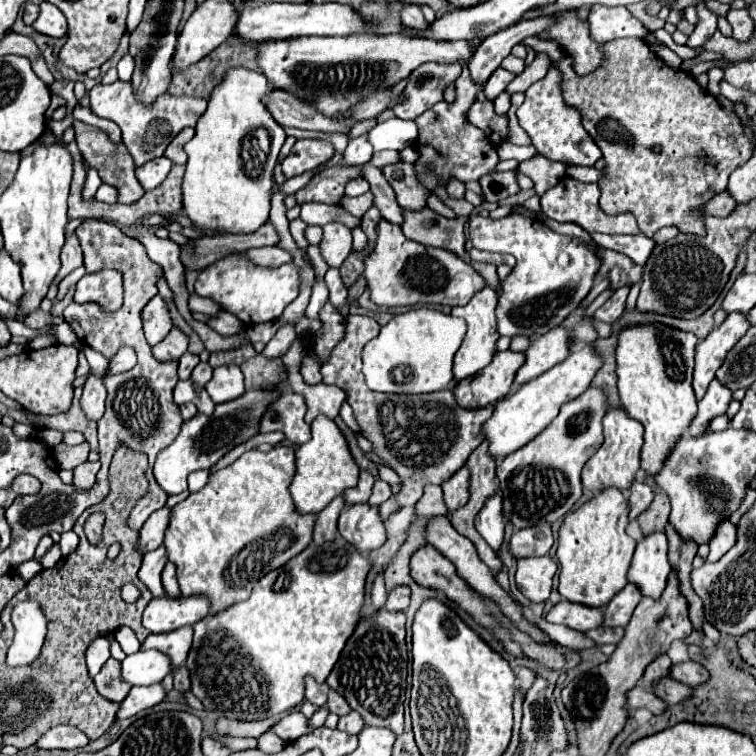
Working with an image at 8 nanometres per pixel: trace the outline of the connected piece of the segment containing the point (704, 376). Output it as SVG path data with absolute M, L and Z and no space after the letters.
M727 313L727 319L715 327L703 343L697 345L695 353L695 373L693 373L693 389L697 399L701 399L715 379L721 361L725 361L729 349L747 333L749 319L743 313Z

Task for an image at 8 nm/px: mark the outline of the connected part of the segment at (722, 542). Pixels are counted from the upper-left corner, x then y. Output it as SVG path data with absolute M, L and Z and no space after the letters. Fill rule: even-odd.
M721 521L721 525L717 527L717 533L713 533L713 541L709 541L709 555L707 555L707 561L719 561L731 547L735 545L735 525L731 521Z

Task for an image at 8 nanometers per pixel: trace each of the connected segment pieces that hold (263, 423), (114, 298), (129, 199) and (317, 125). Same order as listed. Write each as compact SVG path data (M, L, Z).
M285 391L277 401L273 401L273 405L269 405L265 417L261 417L259 433L281 431L291 445L307 443L311 439L311 431L303 417L305 399L293 391Z
M105 269L105 271L85 275L77 283L75 301L79 301L79 303L97 301L107 311L119 309L121 301L123 301L123 277L121 277L121 271Z
M73 121L73 127L75 127L75 139L77 139L77 145L85 157L85 161L89 163L89 167L97 167L99 169L99 175L105 183L109 185L115 185L119 189L119 203L133 203L137 201L145 191L141 187L141 183L137 181L135 173L133 173L133 157L129 157L129 151L125 147L119 147L115 143L109 141L109 137L99 131L97 127L91 127L91 125L85 125L81 121Z
M275 89L269 99L265 99L267 107L271 109L273 117L277 119L279 125L283 127L297 127L305 131L323 131L323 133L349 133L349 123L333 121L323 117L321 113L315 111L315 107L299 101L295 95Z

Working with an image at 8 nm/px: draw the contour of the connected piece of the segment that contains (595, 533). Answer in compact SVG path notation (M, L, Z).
M607 487L597 497L583 503L577 511L565 517L559 539L557 539L557 559L559 559L559 593L563 599L577 601L589 607L601 607L611 601L629 581L629 561L633 557L635 539L625 533L629 523L629 503L625 495Z

